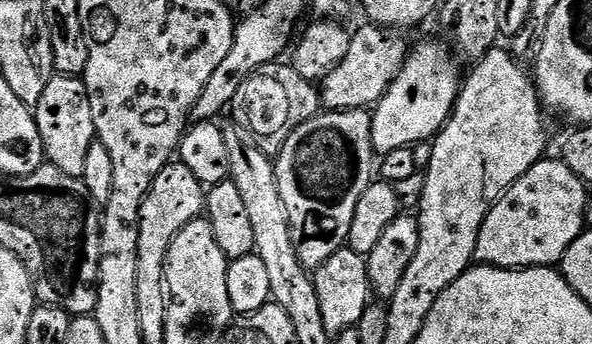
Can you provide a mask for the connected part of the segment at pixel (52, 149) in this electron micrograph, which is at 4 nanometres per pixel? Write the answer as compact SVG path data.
M56 74L50 80L50 84L46 84L46 92L42 92L42 100L38 100L38 104L34 107L34 113L38 132L42 136L45 159L54 168L66 172L66 176L83 179L86 168L86 152L90 152L90 144L97 141L94 112L90 112L90 96L83 77L74 74Z

